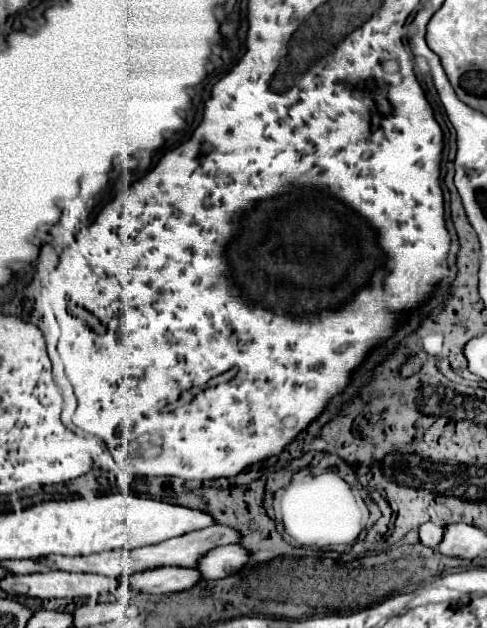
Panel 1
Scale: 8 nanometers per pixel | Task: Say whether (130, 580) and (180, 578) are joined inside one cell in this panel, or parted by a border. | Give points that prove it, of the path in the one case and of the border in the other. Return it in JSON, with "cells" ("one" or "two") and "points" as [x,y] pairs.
{"cells":"one","points":[[156,580]]}

